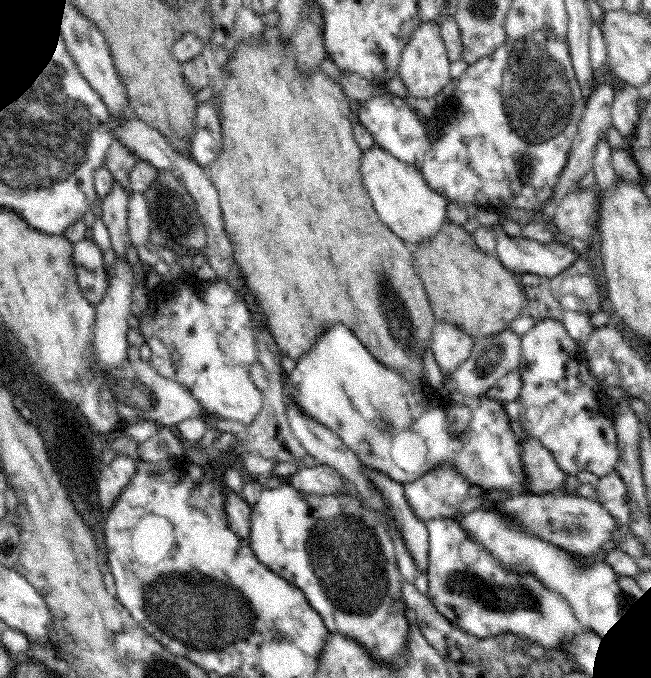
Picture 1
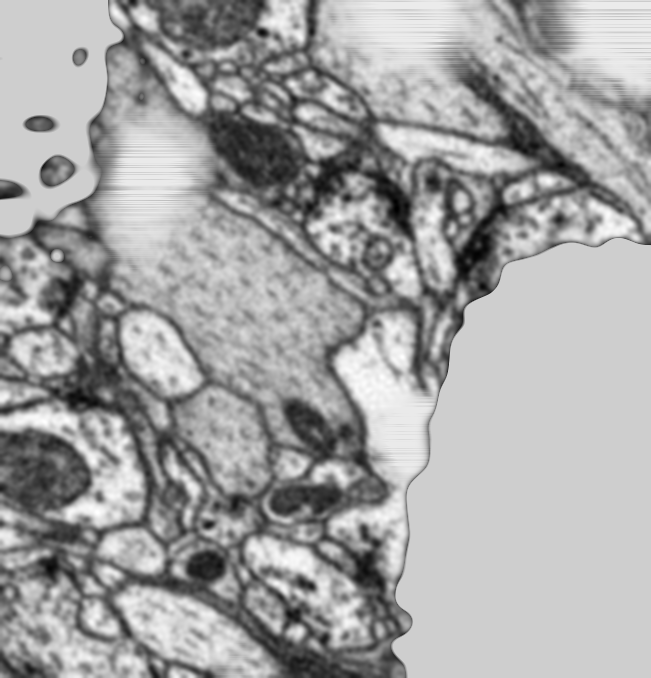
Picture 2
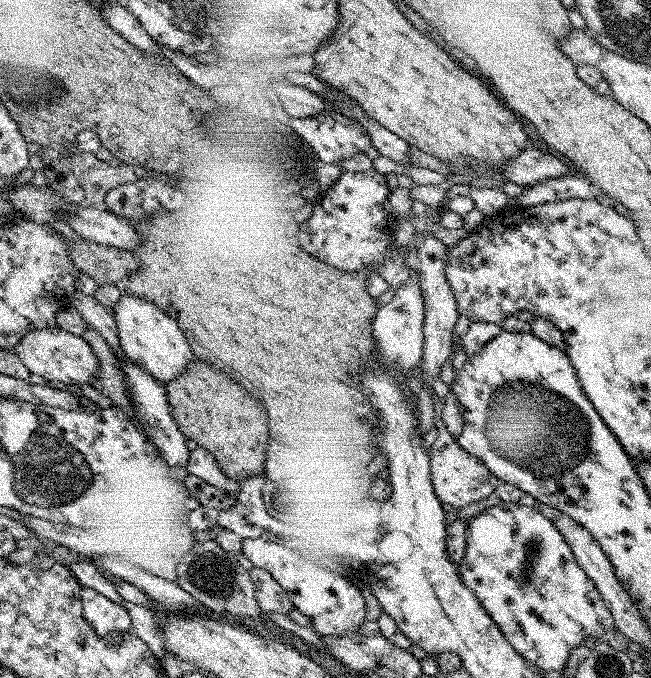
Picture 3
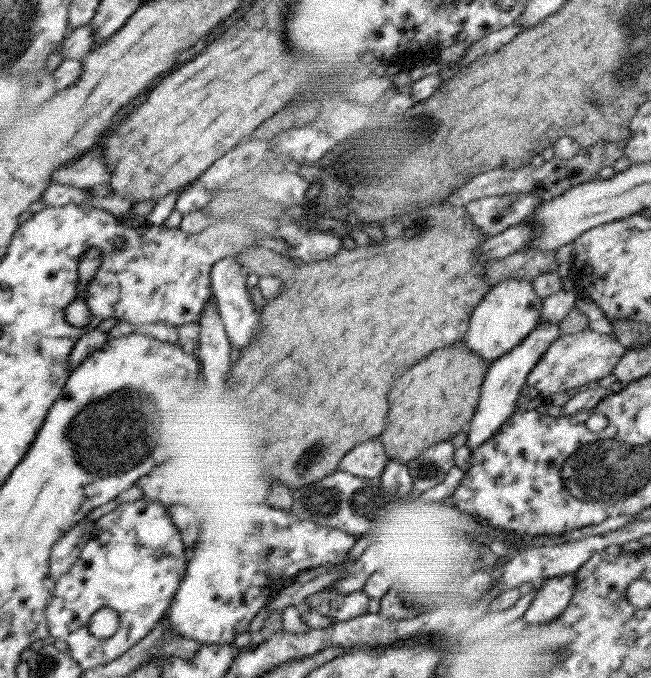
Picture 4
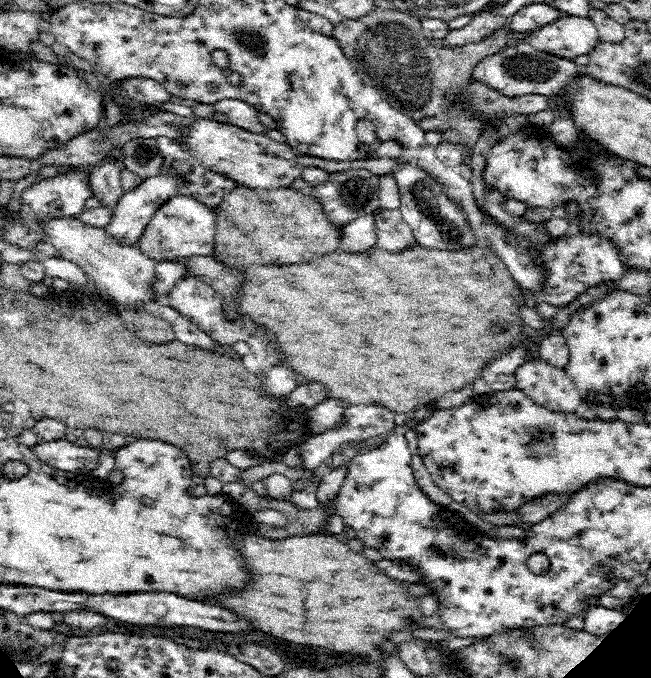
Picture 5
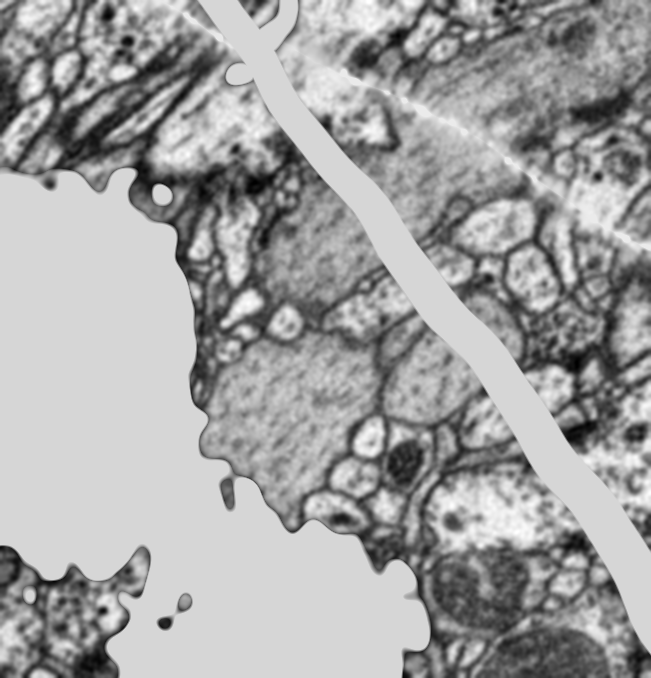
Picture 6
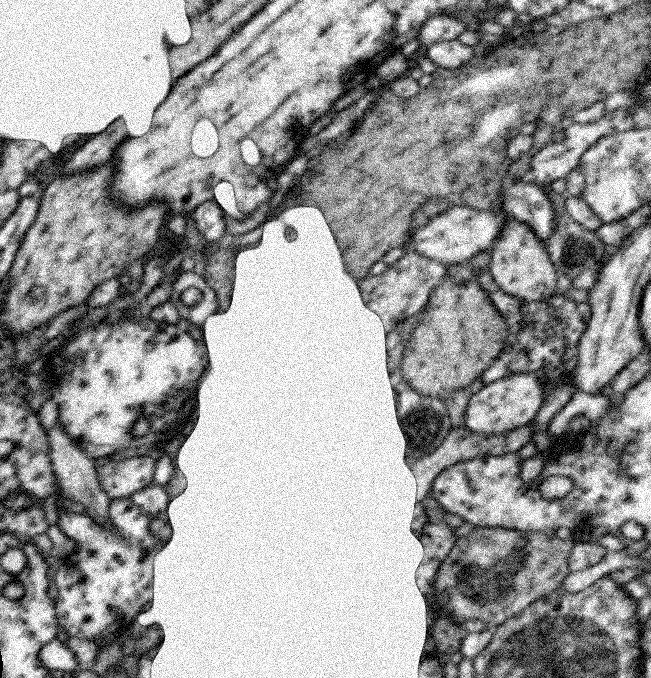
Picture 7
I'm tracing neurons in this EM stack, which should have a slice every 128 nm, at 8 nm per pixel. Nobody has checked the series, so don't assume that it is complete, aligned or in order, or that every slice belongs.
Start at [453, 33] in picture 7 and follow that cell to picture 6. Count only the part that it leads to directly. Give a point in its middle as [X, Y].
[431, 25]

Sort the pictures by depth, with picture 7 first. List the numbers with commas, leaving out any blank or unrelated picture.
7, 6, 5, 4, 3, 2, 1

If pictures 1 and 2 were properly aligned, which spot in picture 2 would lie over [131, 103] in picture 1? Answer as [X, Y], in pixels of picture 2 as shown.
[155, 84]

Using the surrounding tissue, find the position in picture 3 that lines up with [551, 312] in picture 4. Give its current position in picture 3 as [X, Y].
[99, 312]

